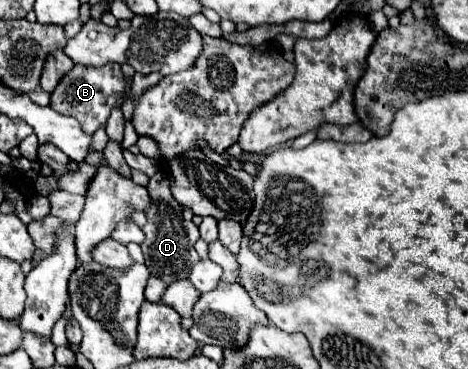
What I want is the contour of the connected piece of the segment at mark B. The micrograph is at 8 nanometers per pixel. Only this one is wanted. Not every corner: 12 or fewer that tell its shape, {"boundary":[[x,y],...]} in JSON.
{"boundary":[[120,64],[74,66],[50,108],[86,134],[128,100]]}

